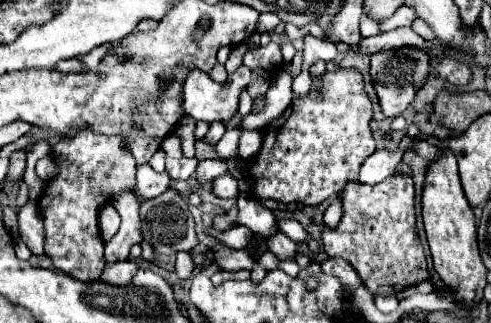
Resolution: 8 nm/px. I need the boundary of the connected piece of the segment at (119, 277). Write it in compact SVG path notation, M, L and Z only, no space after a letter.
M125 260L125 262L115 262L115 264L109 264L103 274L101 274L101 280L109 282L109 284L117 284L117 286L125 286L129 284L129 280L135 276L137 272L137 264L131 262L131 260Z

